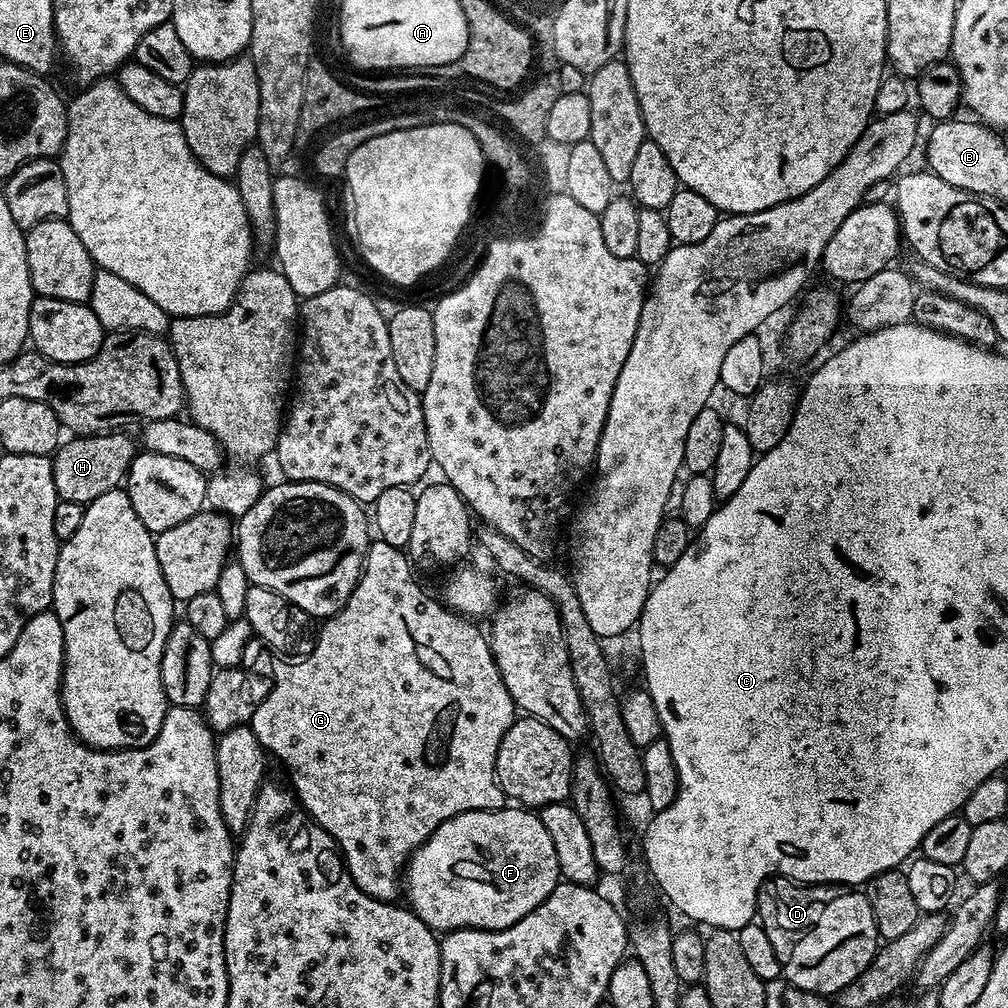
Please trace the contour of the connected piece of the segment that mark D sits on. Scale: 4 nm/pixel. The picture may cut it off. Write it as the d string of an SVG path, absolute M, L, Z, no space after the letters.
M775 875L763 880L756 891L756 916L766 930L766 938L770 938L770 946L774 946L774 954L778 954L781 969L790 965L800 943L821 927L824 912L836 900L857 896L860 891L859 887L847 884L805 884L787 876Z

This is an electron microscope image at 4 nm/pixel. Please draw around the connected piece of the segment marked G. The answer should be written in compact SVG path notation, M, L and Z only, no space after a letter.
M378 538L373 539L368 546L364 568L360 571L360 581L354 586L346 606L327 617L321 623L324 625L319 625L316 644L307 656L295 662L284 662L288 664L280 664L270 672L272 681L268 697L258 705L250 721L250 727L265 752L276 755L288 767L287 779L300 805L308 811L315 824L326 829L335 840L344 857L344 863L348 865L352 881L367 896L389 902L395 901L399 892L401 895L402 869L412 853L428 841L438 825L463 812L490 812L494 808L505 807L504 791L496 781L496 759L498 746L506 730L510 730L510 726L518 718L516 703L510 698L510 690L506 690L506 682L502 682L502 674L492 656L492 646L485 629L483 632L476 625L479 623L452 611L437 597L436 601L434 597L427 596L420 589L411 566L413 567L409 557L401 549Z

